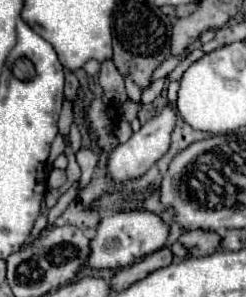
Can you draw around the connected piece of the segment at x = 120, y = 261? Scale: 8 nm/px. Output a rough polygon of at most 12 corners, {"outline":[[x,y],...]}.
{"outline":[[148,210],[106,212],[86,268],[126,268],[164,246]]}

